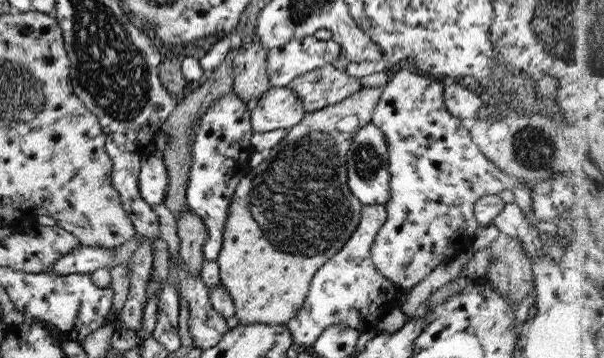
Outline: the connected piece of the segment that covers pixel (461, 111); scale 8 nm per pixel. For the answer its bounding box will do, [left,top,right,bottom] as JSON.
[442,80,480,120]

